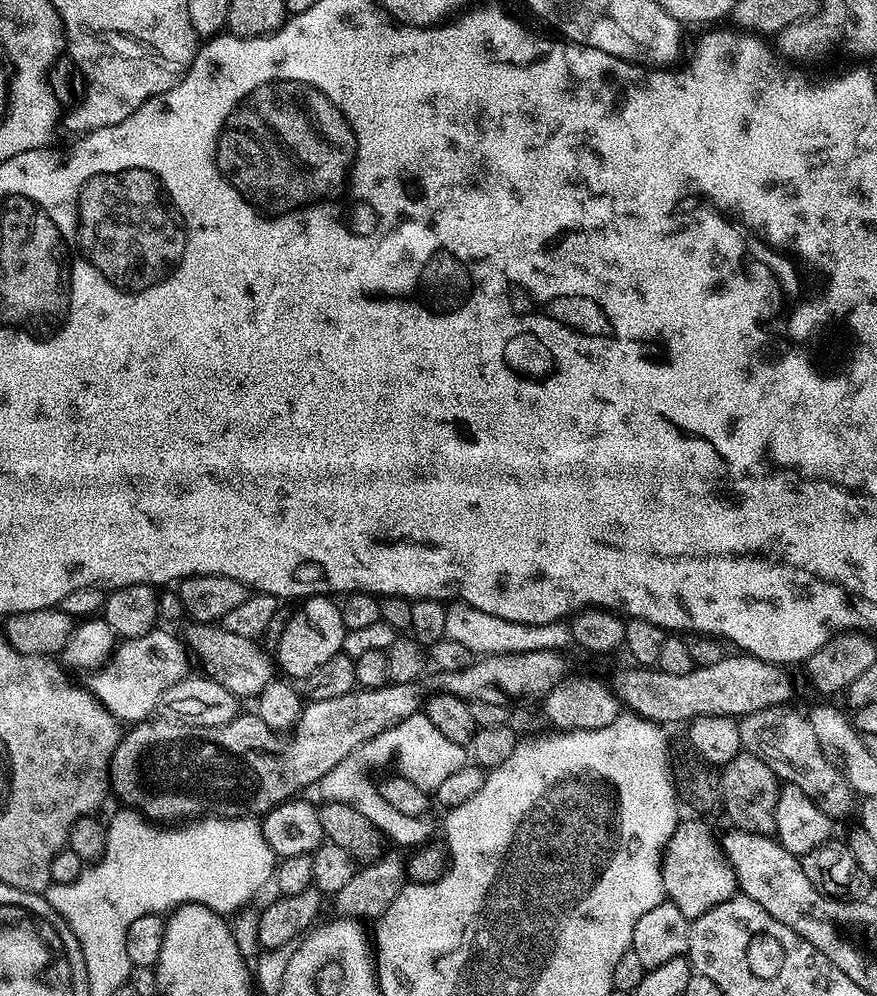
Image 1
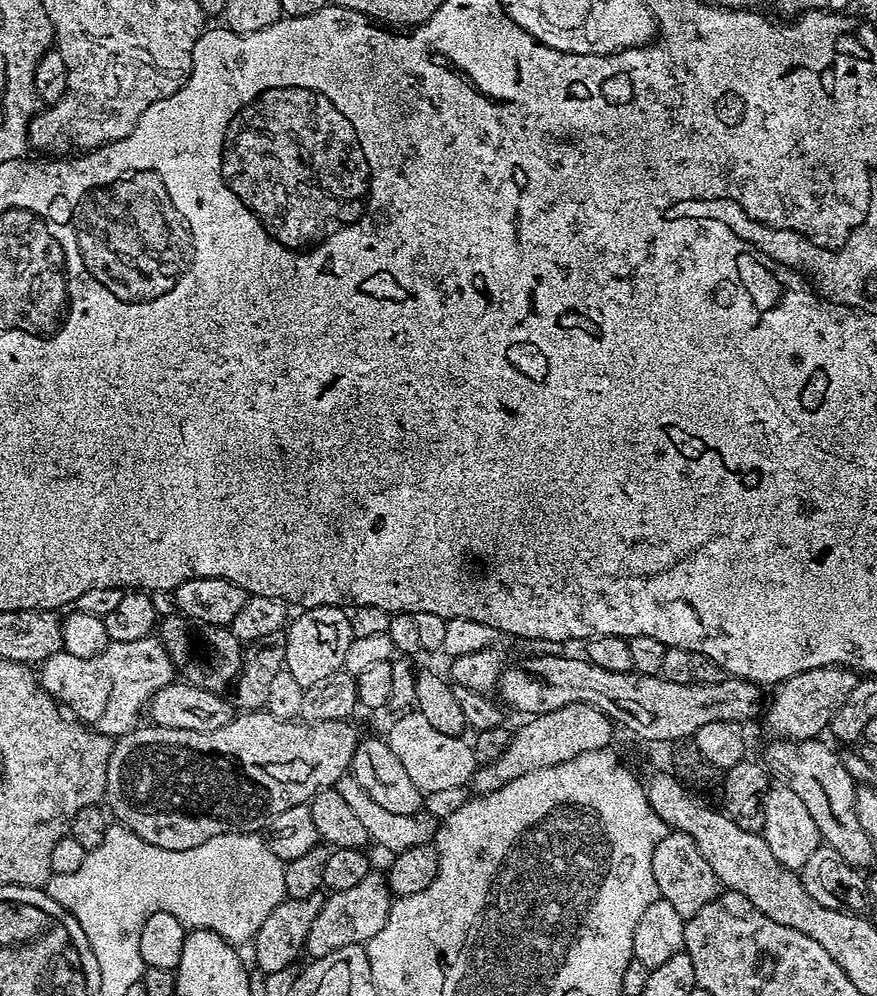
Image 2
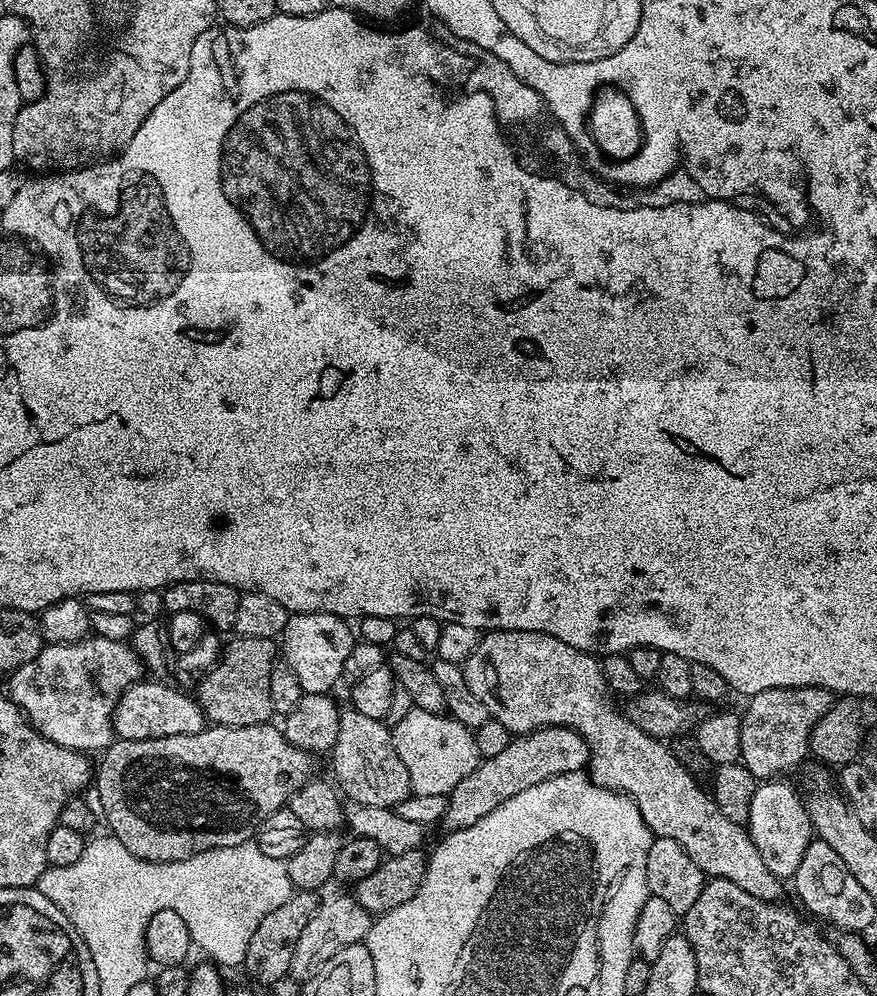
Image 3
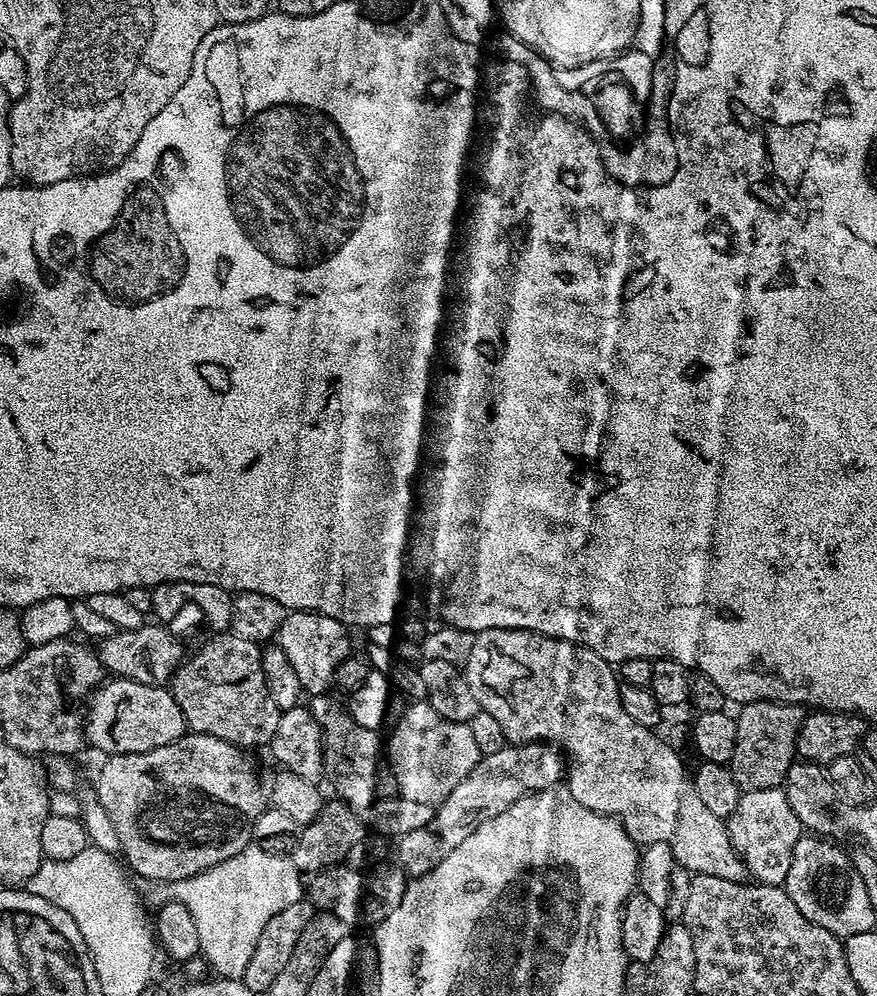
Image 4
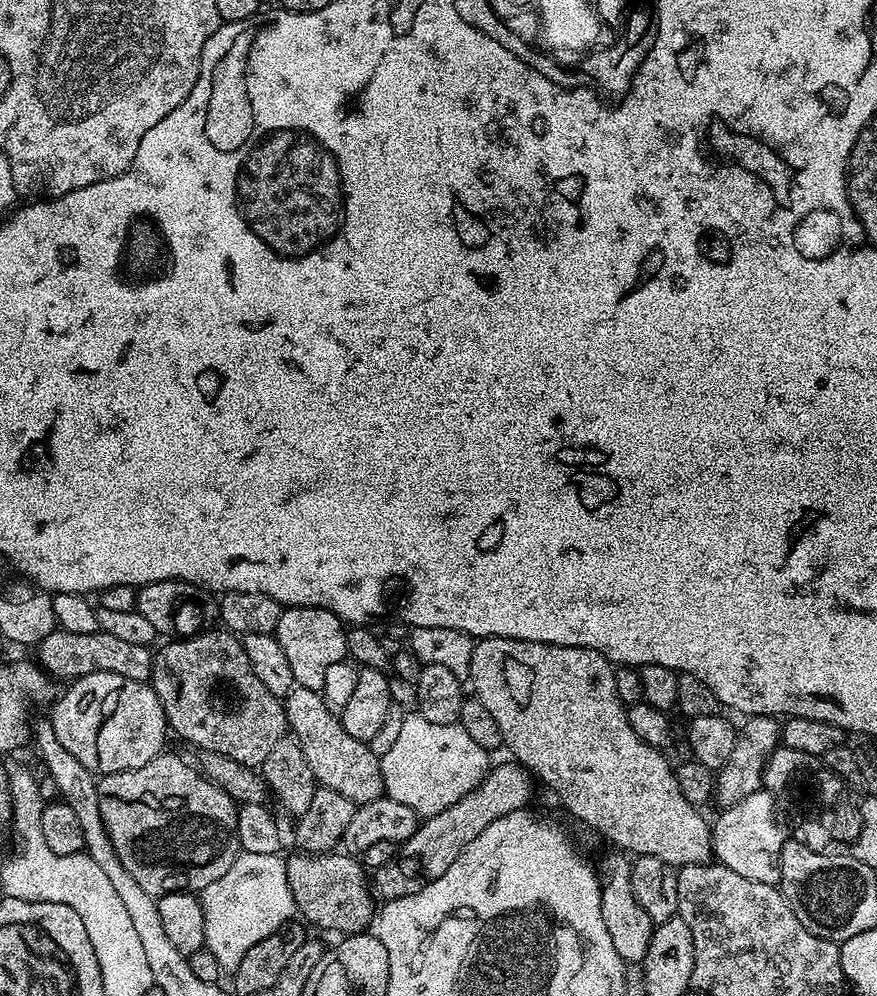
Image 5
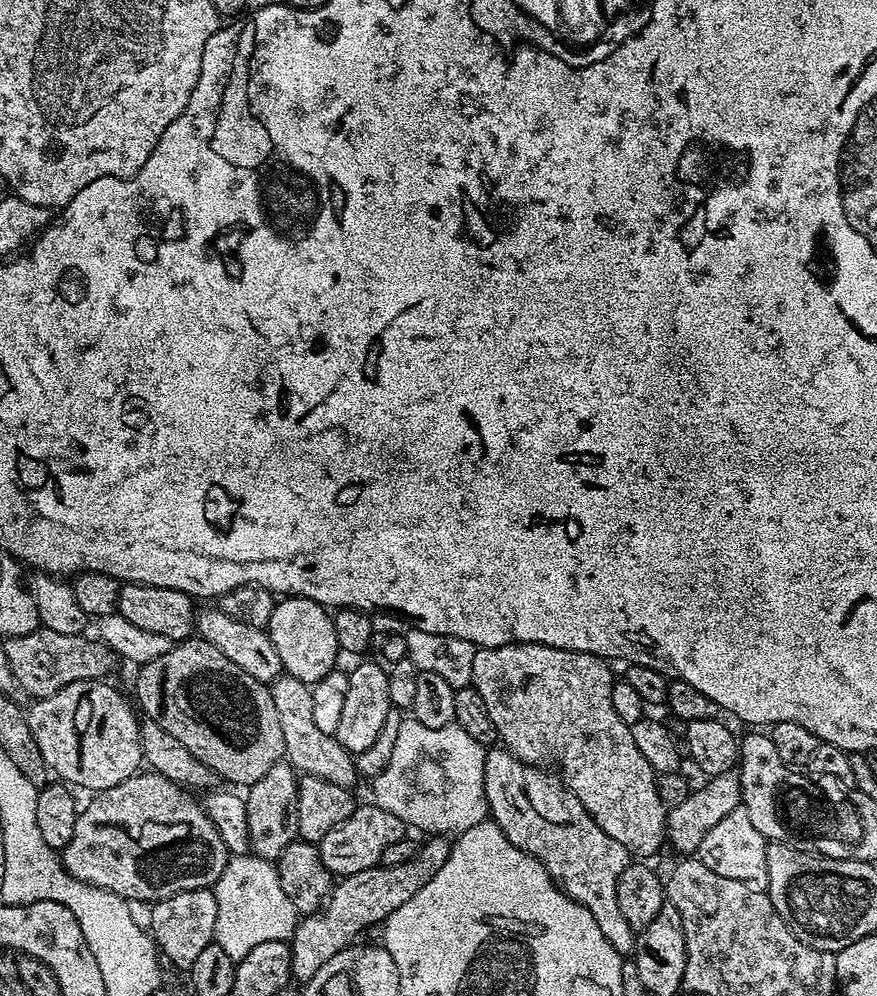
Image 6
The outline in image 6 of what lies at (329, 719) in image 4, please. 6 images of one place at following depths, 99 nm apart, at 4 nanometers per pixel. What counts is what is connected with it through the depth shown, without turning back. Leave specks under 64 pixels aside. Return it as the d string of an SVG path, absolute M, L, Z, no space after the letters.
M281 674L277 680L272 681L270 687L274 698L274 710L278 710L278 722L282 722L282 738L287 763L291 764L297 773L317 776L326 782L334 782L334 786L351 789L352 783L358 780L353 753L346 751L336 741L335 736L322 734L322 730L314 726L311 687L287 674Z

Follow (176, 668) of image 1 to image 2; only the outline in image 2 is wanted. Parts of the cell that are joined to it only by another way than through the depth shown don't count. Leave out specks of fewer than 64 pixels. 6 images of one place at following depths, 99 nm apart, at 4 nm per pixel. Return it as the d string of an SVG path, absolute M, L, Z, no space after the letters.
M152 636L134 642L113 640L90 658L74 658L74 654L61 650L38 668L41 688L57 705L68 707L67 711L79 723L113 738L132 731L137 723L136 715L145 711L154 693L173 683L172 675L170 654L159 639Z

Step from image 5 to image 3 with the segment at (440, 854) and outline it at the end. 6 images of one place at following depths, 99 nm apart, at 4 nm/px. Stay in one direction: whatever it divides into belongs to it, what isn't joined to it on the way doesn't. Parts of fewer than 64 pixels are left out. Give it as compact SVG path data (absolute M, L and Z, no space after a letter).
M538 728L534 732L526 732L509 739L506 750L494 754L489 760L481 759L476 769L447 797L448 809L442 821L448 830L465 828L478 822L478 818L486 818L490 810L502 806L506 798L514 798L530 786L538 782L546 782L552 776L579 772L588 763L588 744L572 728Z

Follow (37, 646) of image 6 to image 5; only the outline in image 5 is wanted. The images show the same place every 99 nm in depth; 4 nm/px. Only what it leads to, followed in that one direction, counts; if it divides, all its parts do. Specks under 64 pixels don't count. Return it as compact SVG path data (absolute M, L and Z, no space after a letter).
M56 629L37 647L40 666L53 677L73 680L94 672L119 674L132 681L146 682L151 679L153 653L149 647L125 642L114 634L98 631L94 634L70 634L69 631Z

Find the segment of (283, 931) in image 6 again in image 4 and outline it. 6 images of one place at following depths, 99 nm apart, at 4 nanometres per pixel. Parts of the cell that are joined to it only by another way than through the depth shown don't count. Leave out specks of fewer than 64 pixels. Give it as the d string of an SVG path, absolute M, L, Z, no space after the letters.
M249 846L238 854L218 862L218 866L210 866L198 874L185 880L175 881L174 899L194 916L198 926L198 938L202 955L214 969L217 977L228 980L239 980L246 970L246 962L250 962L250 954L254 954L254 946L258 946L258 937L266 930L266 922L274 918L274 914L286 910L294 902L298 902L306 892L306 884L302 881L302 873L297 870L291 855L279 852L267 852L259 846Z

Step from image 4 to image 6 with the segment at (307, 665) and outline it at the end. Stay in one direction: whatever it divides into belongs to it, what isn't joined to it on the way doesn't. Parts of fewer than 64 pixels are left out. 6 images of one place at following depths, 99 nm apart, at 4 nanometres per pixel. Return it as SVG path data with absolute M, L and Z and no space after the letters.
M289 596L277 603L266 631L270 642L274 642L274 650L278 650L278 658L282 658L287 675L311 686L337 667L336 656L341 655L341 650L334 634L332 617L333 613L324 605L305 596Z

